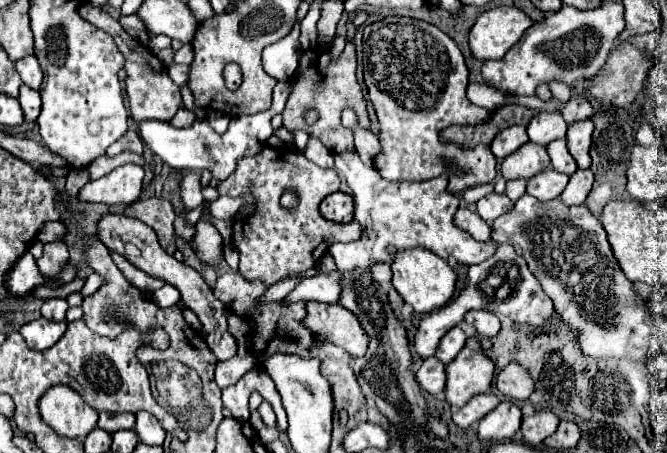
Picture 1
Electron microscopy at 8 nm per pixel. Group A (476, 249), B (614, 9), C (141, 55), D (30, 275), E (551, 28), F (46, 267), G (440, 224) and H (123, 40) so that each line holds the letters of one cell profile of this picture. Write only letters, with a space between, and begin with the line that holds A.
A G
B E
C H
D
F

